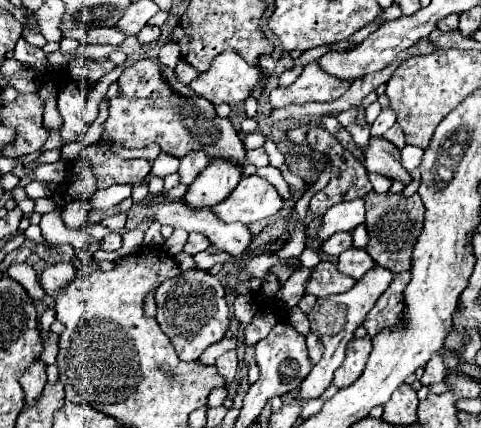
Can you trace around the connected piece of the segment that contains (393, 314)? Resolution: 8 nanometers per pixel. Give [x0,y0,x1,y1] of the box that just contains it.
[363,272,411,338]

